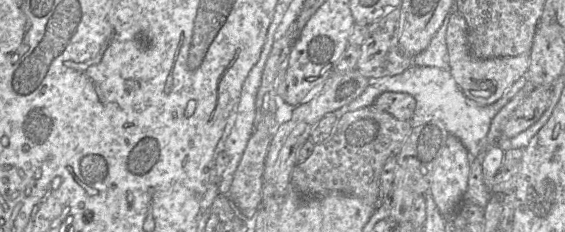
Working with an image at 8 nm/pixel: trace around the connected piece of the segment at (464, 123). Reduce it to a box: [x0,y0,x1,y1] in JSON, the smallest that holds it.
[333,65,528,158]

